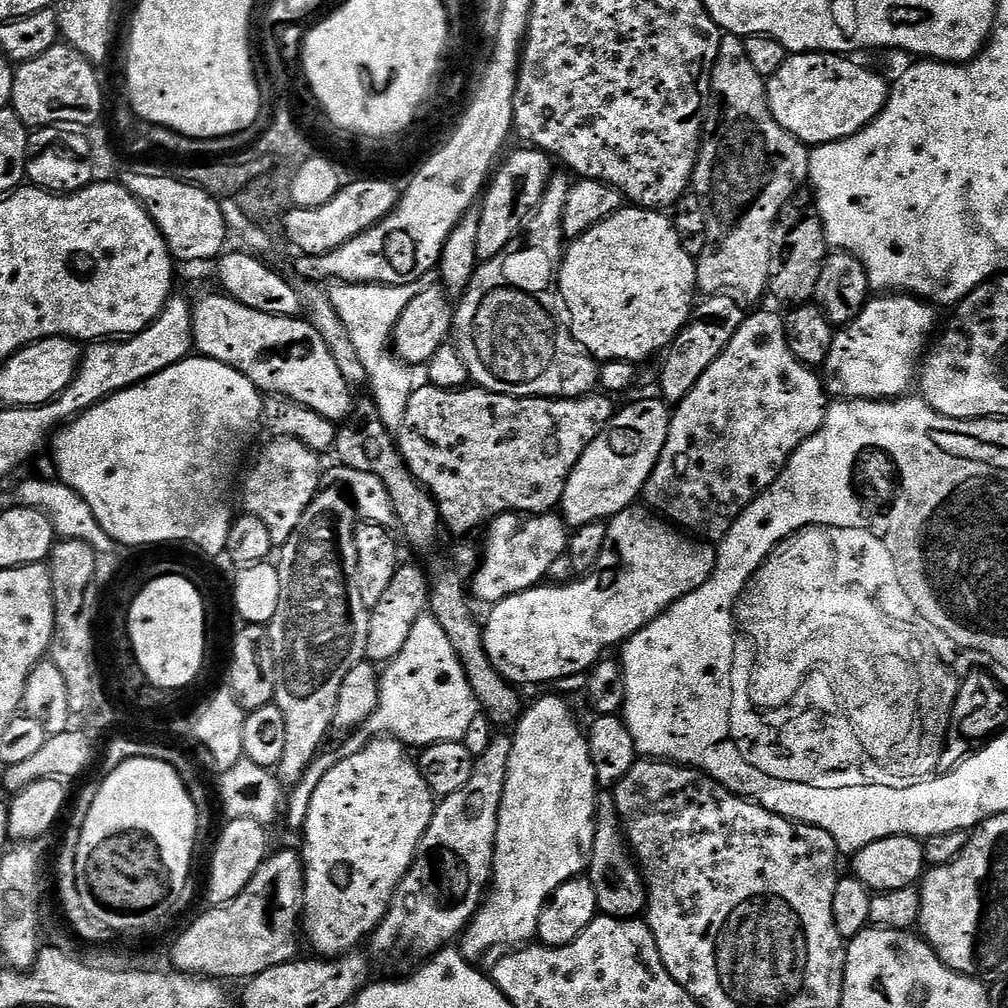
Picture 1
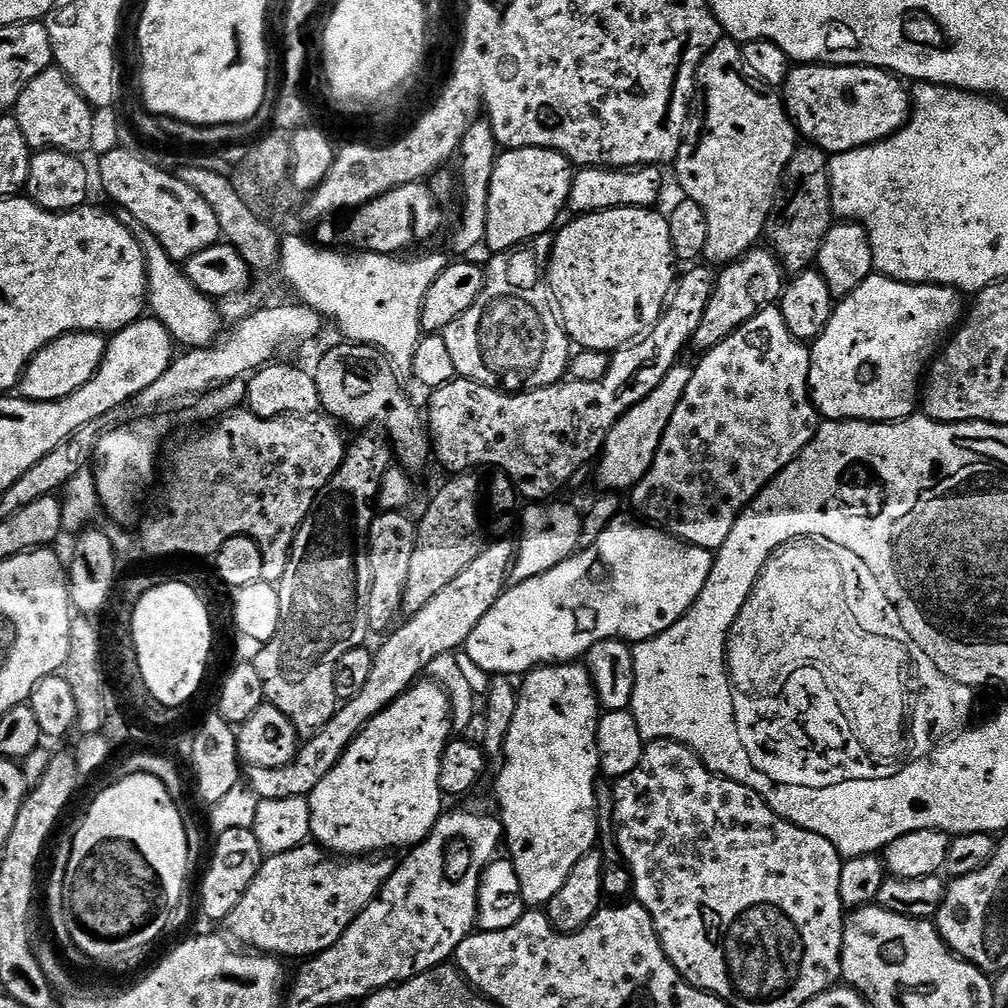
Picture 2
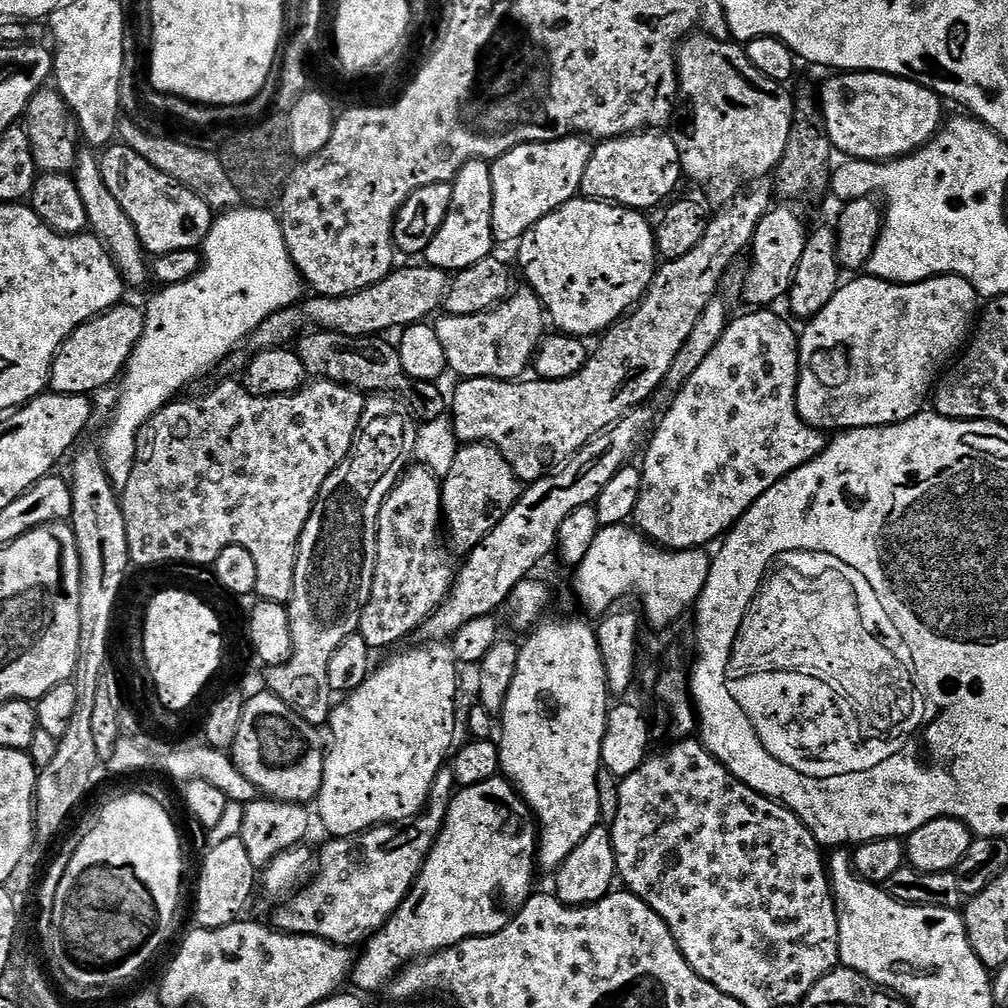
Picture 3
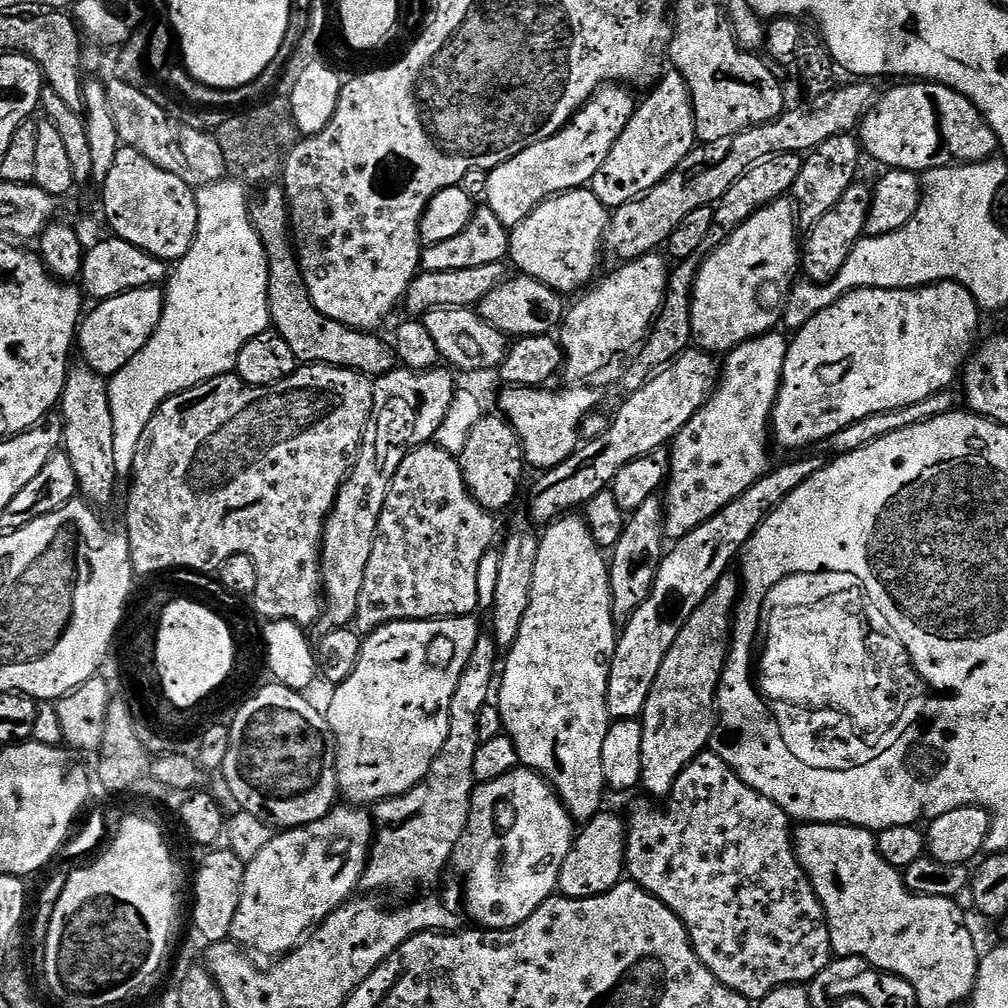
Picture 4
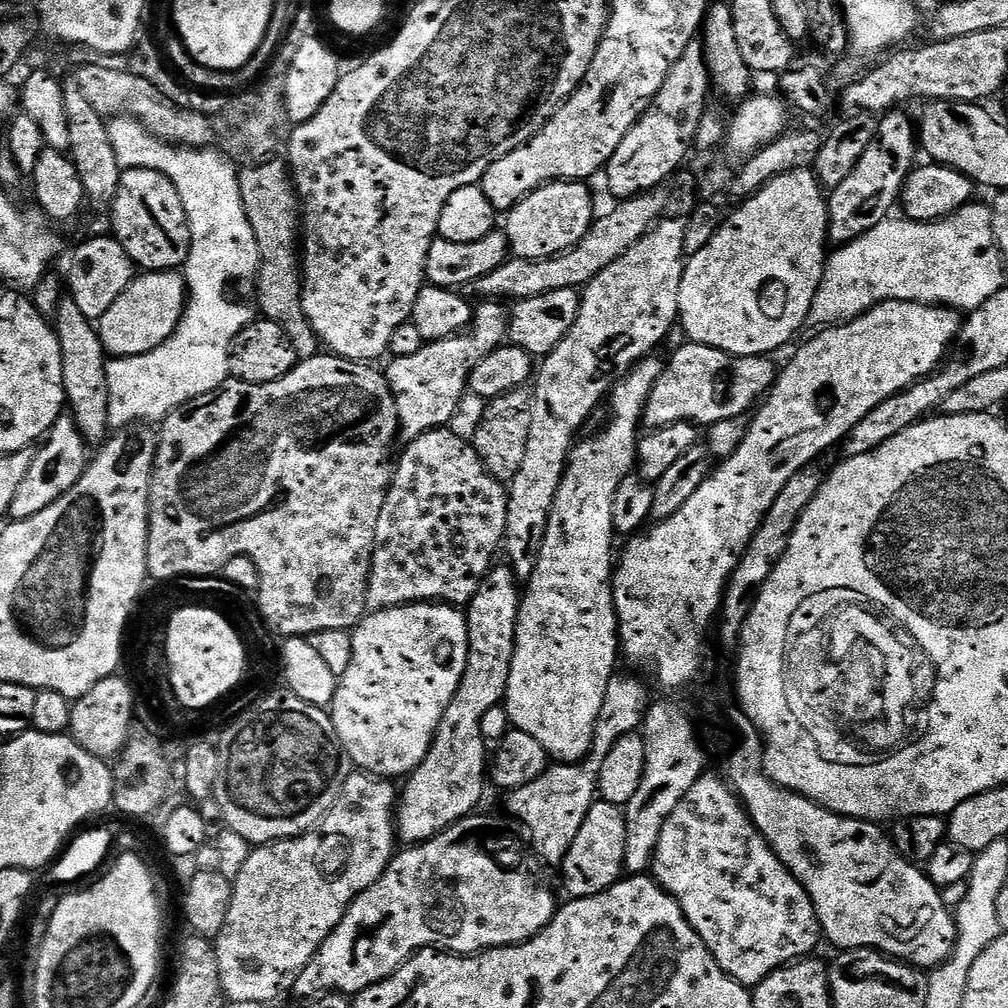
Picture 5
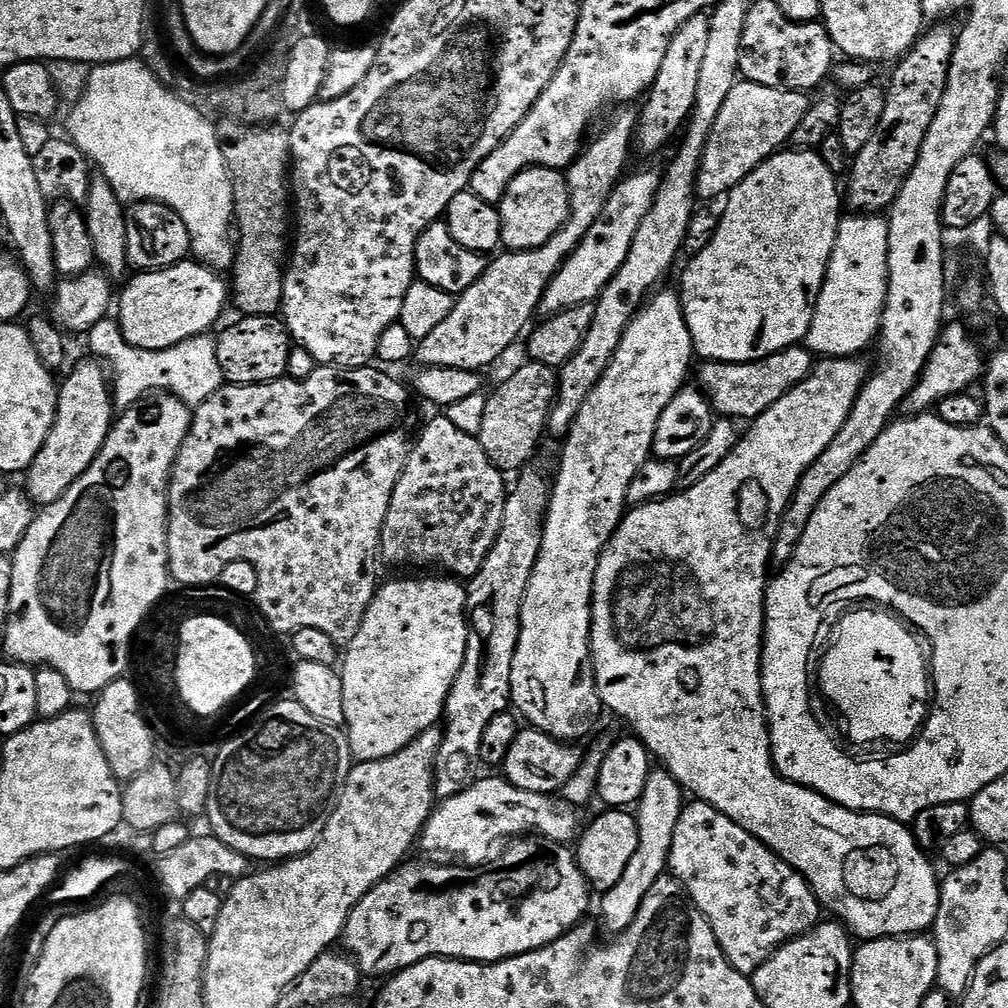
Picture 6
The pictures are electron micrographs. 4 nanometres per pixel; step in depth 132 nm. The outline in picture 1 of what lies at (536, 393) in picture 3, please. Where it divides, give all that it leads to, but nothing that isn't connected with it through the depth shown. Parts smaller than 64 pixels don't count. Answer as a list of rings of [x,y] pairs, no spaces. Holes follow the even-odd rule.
[[[431,386],[413,387],[410,406],[406,406],[406,419],[402,421],[398,433],[398,447],[414,478],[436,500],[436,508],[440,511],[440,518],[445,529],[452,532],[472,532],[479,524],[487,525],[493,518],[512,512],[524,512],[528,516],[543,516],[559,509],[560,499],[566,490],[566,482],[586,446],[598,438],[598,434],[609,427],[614,415],[612,408],[613,397],[608,394],[589,394],[579,396],[576,400],[553,400],[542,396],[507,396],[506,394],[494,394],[487,392],[479,386],[465,386],[459,390],[450,388],[433,388]]]

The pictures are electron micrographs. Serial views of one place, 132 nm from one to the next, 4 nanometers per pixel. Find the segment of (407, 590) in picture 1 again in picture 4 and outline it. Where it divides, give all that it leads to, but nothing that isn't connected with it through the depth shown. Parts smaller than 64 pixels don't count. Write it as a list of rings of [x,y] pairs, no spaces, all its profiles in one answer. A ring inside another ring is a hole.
[[[495,415],[481,416],[478,426],[474,426],[474,430],[470,430],[466,450],[462,450],[458,459],[470,494],[486,511],[500,514],[503,508],[508,508],[515,502],[516,495],[520,492],[526,461],[524,448],[520,444],[518,434],[512,429],[512,424],[509,420],[504,419],[503,415]]]

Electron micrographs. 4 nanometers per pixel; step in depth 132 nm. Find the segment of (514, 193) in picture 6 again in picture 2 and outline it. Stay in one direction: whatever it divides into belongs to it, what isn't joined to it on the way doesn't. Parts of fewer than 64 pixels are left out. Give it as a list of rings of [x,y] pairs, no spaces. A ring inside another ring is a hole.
[[[611,208],[605,212],[585,212],[555,233],[546,279],[573,345],[611,354],[651,332],[663,316],[678,283],[678,261],[674,242],[670,242],[667,215],[656,211],[652,208]]]

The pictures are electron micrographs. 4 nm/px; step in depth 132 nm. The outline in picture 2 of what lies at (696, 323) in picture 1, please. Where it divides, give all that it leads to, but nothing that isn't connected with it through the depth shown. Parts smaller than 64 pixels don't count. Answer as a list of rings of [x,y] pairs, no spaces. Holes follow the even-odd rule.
[[[764,246],[752,248],[739,260],[721,267],[712,288],[712,297],[706,306],[706,314],[702,316],[702,326],[698,326],[691,347],[707,350],[718,346],[762,309],[773,307],[784,295],[785,287],[786,273],[780,267],[780,260],[775,252]]]

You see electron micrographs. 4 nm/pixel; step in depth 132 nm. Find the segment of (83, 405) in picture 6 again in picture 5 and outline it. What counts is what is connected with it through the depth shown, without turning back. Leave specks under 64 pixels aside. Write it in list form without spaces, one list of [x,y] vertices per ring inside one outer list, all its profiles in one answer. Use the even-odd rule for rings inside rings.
[[[62,414],[54,422],[52,431],[46,439],[35,449],[30,470],[26,470],[26,478],[22,478],[22,486],[18,486],[14,499],[10,502],[8,516],[12,520],[34,518],[34,514],[42,514],[46,506],[58,502],[62,494],[66,494],[82,478],[84,469],[90,463],[90,452],[86,447],[80,431],[76,428],[71,415]],[[41,447],[41,448],[40,448]],[[40,448],[40,449],[39,449]]]

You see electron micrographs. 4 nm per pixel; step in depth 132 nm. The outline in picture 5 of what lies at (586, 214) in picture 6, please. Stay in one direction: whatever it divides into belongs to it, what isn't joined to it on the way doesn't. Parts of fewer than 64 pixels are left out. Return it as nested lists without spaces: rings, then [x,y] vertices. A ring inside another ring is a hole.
[[[480,302],[475,305],[471,325],[463,334],[425,342],[418,354],[406,358],[391,357],[392,365],[386,368],[386,375],[392,397],[396,399],[398,432],[405,441],[417,440],[424,432],[451,425],[454,410],[458,410],[458,402],[466,395],[474,366],[505,343],[508,318],[503,303]]]

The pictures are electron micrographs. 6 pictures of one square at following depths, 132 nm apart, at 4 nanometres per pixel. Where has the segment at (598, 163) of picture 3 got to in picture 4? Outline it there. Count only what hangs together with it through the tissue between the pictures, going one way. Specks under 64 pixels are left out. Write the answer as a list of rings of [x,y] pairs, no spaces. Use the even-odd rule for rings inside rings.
[[[675,70],[665,71],[662,79],[652,90],[645,100],[639,101],[636,113],[630,118],[626,130],[618,134],[618,142],[614,142],[610,154],[606,154],[606,162],[602,162],[598,174],[594,174],[592,179],[590,190],[596,195],[598,202],[602,202],[609,210],[621,208],[626,202],[645,196],[651,188],[658,186],[658,182],[666,179],[690,155],[693,148],[697,147],[696,115],[692,109],[692,96],[688,93],[688,84],[683,74]]]

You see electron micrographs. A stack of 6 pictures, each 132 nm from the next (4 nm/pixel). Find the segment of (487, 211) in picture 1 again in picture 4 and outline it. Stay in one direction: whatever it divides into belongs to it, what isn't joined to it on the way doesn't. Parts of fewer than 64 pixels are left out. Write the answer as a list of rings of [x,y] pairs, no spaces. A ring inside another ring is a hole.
[[[616,82],[604,85],[561,132],[522,150],[522,154],[514,154],[514,158],[487,173],[485,180],[488,181],[484,184],[484,196],[488,199],[486,206],[494,210],[504,228],[511,230],[518,226],[522,218],[552,196],[591,185],[594,174],[598,174],[602,162],[606,162],[606,154],[610,154],[614,142],[618,142],[618,134],[626,130],[630,118],[636,113],[637,97],[632,97],[627,90]]]

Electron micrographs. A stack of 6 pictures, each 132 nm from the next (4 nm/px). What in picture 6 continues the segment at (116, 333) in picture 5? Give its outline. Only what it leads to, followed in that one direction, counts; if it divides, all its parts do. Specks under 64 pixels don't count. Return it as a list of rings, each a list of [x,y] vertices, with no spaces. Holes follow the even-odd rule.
[[[192,258],[169,268],[144,270],[134,276],[123,285],[124,293],[121,296],[119,293],[118,323],[124,341],[147,352],[161,352],[193,340],[195,336],[211,333],[224,307],[230,304],[229,281],[225,277],[223,280],[217,269]]]

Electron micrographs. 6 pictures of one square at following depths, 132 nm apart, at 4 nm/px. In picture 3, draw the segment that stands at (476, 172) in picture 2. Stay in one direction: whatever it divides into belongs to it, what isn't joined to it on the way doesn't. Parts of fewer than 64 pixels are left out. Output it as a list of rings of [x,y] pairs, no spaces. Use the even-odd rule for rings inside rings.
[[[471,160],[462,166],[462,170],[456,172],[455,180],[451,181],[452,202],[450,210],[438,234],[430,238],[430,246],[422,253],[422,260],[429,268],[441,268],[442,271],[455,274],[472,268],[474,262],[482,262],[482,258],[493,255],[492,244],[497,243],[496,235],[492,229],[492,207],[494,206],[494,186],[492,185],[492,166],[486,160]]]

